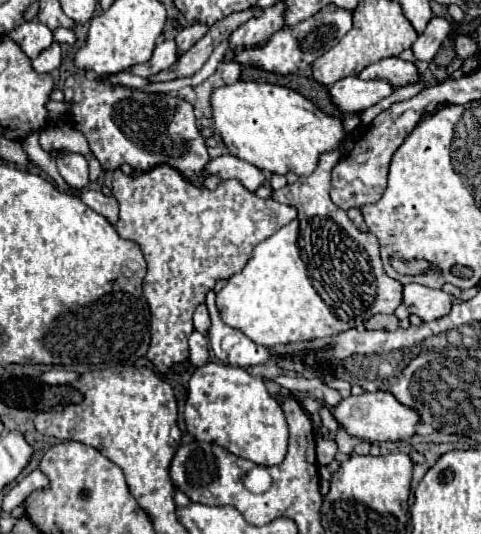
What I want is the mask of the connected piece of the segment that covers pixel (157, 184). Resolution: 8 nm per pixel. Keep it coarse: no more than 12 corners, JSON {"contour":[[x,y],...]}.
{"contour":[[113,172],[147,260],[147,358],[189,358],[217,280],[297,216],[239,180]]}

